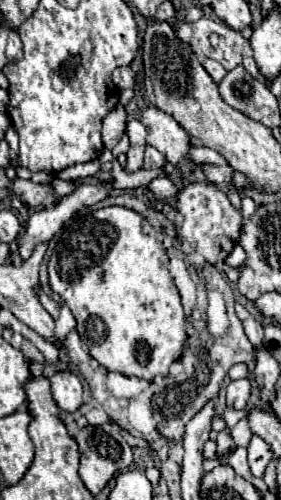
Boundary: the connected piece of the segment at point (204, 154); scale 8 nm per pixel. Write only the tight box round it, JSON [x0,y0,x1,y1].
[190,146,226,166]

